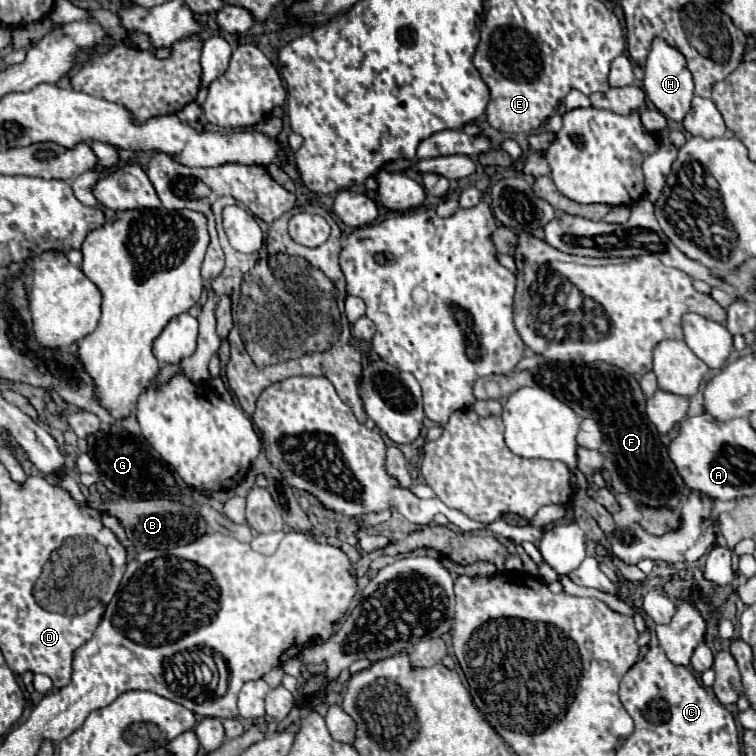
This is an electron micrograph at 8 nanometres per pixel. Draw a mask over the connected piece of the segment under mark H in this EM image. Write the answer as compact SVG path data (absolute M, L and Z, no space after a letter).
M656 38L652 42L652 50L646 58L644 64L646 76L642 80L644 84L644 92L650 98L650 102L668 118L668 120L676 120L680 122L688 110L690 110L690 100L694 96L694 82L692 82L692 74L686 68L686 58L680 50L676 50L674 46L670 46L666 40Z

